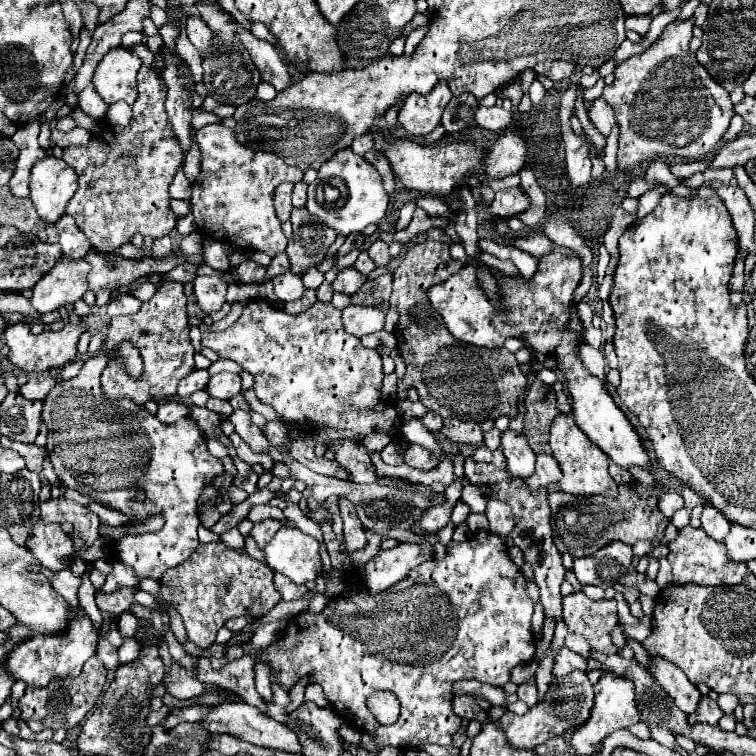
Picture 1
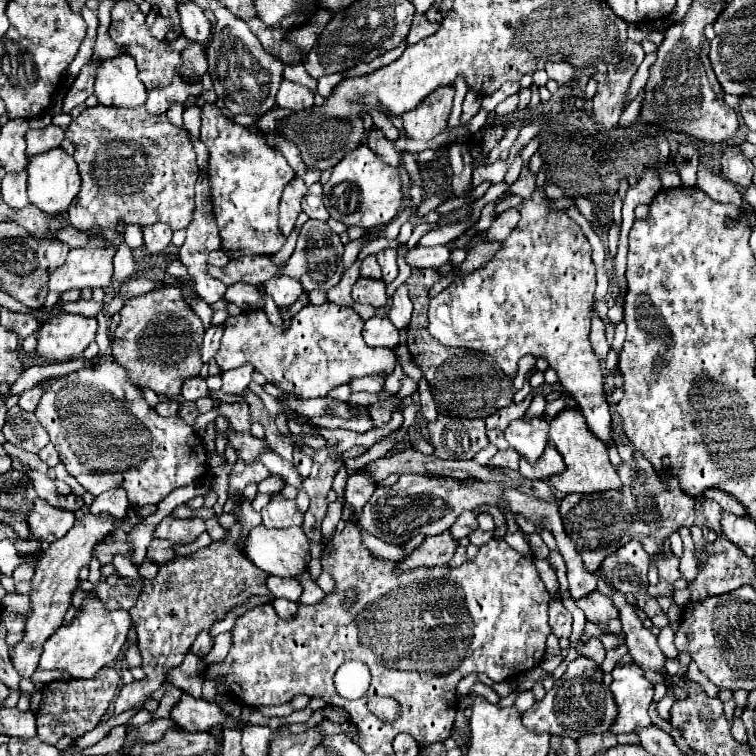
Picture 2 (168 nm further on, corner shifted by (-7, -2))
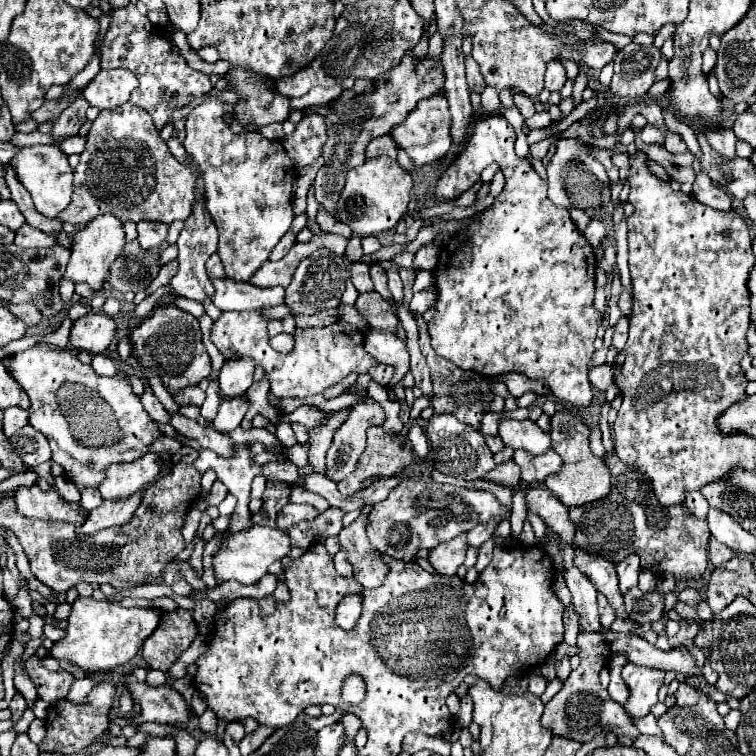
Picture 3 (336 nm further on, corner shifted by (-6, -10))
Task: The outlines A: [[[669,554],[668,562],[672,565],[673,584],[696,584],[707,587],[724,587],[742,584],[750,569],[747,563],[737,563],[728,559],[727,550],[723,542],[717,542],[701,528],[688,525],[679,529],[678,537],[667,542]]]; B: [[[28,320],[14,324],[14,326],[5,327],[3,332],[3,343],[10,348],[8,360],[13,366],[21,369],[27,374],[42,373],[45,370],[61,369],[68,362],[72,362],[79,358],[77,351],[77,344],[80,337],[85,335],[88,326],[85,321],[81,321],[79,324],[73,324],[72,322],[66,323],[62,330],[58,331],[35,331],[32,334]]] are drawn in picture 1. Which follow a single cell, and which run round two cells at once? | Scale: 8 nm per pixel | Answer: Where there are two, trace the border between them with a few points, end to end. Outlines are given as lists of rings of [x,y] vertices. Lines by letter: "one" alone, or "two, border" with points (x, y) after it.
A: one
B: one

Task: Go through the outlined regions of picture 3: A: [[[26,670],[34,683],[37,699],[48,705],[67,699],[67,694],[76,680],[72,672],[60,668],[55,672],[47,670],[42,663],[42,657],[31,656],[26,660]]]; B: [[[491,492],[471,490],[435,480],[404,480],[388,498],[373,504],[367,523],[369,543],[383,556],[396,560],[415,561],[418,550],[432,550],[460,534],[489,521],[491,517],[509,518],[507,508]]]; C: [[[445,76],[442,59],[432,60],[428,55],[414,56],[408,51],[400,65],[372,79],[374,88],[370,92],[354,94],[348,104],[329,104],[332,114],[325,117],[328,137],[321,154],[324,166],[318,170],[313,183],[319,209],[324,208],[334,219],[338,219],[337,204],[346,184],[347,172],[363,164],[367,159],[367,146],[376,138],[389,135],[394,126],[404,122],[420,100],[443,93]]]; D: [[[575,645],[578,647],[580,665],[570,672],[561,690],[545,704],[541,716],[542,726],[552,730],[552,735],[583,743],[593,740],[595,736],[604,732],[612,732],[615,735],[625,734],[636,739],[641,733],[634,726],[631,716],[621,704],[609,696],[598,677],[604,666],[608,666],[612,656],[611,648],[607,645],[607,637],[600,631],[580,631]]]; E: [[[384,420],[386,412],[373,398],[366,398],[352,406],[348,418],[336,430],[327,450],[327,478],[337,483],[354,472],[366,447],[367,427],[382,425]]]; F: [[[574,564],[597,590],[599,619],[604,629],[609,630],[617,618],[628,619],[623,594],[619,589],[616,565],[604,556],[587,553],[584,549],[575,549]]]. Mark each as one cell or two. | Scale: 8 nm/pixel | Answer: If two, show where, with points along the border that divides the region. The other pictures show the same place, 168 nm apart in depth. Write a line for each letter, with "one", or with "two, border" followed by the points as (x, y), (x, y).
A: one
B: one
C: one
D: one
E: one
F: two, border (597, 593), (600, 592), (605, 597), (617, 617)

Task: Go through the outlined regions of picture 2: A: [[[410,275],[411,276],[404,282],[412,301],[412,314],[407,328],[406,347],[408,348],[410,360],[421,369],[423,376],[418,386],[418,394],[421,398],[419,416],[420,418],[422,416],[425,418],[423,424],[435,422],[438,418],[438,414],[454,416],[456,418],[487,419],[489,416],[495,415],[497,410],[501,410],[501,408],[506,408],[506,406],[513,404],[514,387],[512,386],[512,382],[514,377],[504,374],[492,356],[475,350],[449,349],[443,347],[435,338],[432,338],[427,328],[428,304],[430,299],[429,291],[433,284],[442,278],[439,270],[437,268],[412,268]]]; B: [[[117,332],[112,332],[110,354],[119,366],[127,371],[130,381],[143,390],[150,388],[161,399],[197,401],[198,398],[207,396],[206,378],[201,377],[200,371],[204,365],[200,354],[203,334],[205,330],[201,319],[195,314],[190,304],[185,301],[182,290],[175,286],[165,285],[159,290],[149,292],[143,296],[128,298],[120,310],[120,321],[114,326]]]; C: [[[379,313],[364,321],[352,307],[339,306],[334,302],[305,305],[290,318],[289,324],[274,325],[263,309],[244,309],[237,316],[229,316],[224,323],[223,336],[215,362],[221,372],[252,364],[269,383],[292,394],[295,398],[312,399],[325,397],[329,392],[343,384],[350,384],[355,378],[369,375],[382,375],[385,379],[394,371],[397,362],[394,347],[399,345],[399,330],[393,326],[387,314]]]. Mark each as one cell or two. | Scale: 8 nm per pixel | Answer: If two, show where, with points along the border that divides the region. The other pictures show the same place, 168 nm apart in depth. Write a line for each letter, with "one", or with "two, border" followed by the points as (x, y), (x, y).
A: two, border (423, 379), (430, 389), (435, 407), (439, 413)
B: two, border (200, 375), (192, 375), (182, 384), (179, 394), (182, 399)
C: two, border (364, 321), (361, 331), (364, 341), (371, 346), (387, 346), (392, 349)

